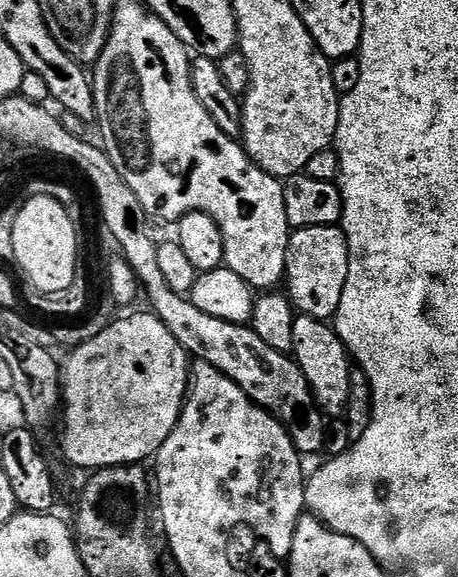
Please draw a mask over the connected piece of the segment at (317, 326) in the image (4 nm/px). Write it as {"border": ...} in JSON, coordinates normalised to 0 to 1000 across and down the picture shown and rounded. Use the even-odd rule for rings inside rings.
{"border":[[[655,544],[642,555],[642,596],[633,614],[668,652],[701,711],[718,726],[740,726],[760,709],[773,660],[773,627],[731,570],[714,556],[679,551],[675,544]]]}

